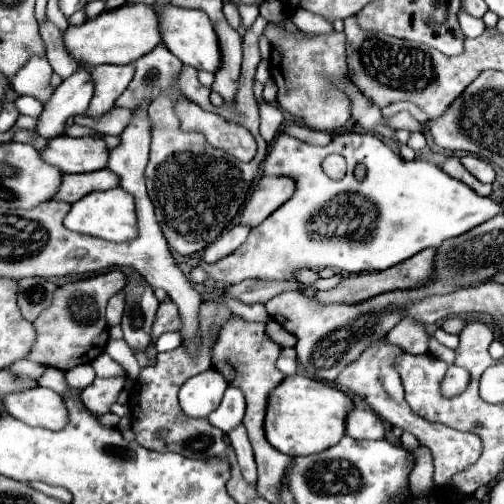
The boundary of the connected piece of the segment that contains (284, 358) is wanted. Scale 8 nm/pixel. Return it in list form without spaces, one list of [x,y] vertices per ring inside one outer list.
[[[283,348],[281,350],[281,356],[277,360],[277,368],[285,374],[285,376],[291,376],[297,372],[297,356],[295,356],[295,350],[293,348]]]

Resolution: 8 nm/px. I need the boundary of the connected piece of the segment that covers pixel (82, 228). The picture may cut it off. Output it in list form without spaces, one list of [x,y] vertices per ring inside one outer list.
[[[111,188],[103,192],[91,192],[71,204],[69,214],[65,216],[65,226],[79,234],[89,234],[95,238],[111,240],[111,242],[125,242],[137,236],[137,220],[135,220],[135,204],[133,196],[123,188]]]

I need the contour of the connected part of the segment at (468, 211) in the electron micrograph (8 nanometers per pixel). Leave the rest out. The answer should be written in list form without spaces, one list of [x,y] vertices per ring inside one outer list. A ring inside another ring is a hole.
[[[341,132],[333,134],[331,144],[327,146],[311,146],[287,134],[279,134],[263,162],[263,176],[287,176],[295,178],[295,194],[289,202],[277,208],[263,224],[251,230],[245,244],[241,244],[233,254],[217,260],[215,264],[201,266],[207,270],[211,280],[219,280],[225,284],[239,284],[247,278],[259,280],[293,280],[293,272],[297,268],[339,268],[341,272],[357,274],[357,272],[377,272],[387,270],[425,248],[439,248],[445,240],[461,236],[471,228],[483,224],[485,220],[503,212],[501,204],[491,198],[483,198],[475,194],[463,182],[447,176],[441,168],[423,160],[403,160],[395,154],[377,134],[373,132]],[[329,154],[341,154],[347,160],[347,174],[341,180],[331,180],[321,164]],[[355,166],[365,166],[365,178],[355,178]]]

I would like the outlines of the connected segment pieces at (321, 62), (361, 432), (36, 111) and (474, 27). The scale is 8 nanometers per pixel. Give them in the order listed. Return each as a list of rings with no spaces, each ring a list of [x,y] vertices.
[[[273,24],[265,28],[265,36],[271,46],[271,76],[277,84],[277,104],[297,118],[301,118],[313,130],[333,132],[343,128],[349,120],[349,98],[337,90],[329,80],[347,76],[345,64],[345,34],[321,34],[321,36],[287,36]]]
[[[351,408],[347,414],[347,434],[355,440],[381,440],[385,436],[385,426],[375,412]]]
[[[19,96],[15,100],[15,106],[19,108],[21,114],[27,114],[27,116],[39,116],[43,112],[43,104],[37,100],[37,98],[31,98],[31,96]]]
[[[461,8],[461,12],[459,12],[459,24],[461,24],[461,30],[463,30],[463,34],[465,34],[467,38],[475,38],[475,36],[483,34],[483,30],[485,30],[483,20],[469,16],[463,8]]]

